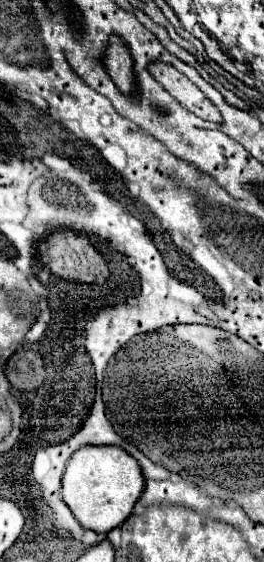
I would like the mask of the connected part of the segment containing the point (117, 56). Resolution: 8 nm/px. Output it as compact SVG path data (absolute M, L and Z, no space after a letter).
M112 35L110 37L110 47L104 55L104 65L108 75L112 77L112 81L118 85L118 89L122 93L132 93L132 83L134 83L134 73L132 73L132 57L128 53L128 49L124 47L122 39Z

